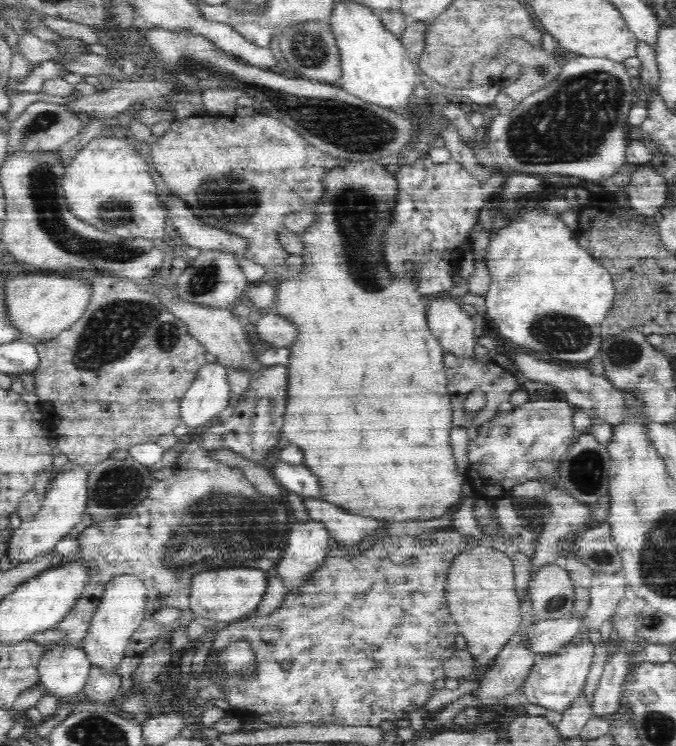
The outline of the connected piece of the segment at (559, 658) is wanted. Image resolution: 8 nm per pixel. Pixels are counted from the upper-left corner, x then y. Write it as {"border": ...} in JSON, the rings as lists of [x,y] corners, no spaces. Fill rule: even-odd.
{"border":[[[587,616],[582,617],[576,634],[566,644],[559,647],[554,653],[534,656],[532,666],[520,684],[519,690],[523,702],[539,704],[546,709],[560,713],[562,708],[568,708],[568,704],[576,696],[574,692],[582,690],[582,686],[585,686],[586,676],[593,661],[596,646],[592,641],[591,631],[589,618]]]}

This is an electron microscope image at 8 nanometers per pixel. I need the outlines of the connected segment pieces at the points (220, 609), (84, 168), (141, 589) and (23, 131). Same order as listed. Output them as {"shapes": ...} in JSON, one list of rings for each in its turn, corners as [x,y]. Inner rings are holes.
{"shapes":[[[[218,568],[218,570],[200,570],[192,575],[189,586],[189,607],[196,617],[213,621],[234,622],[255,611],[267,586],[267,577],[263,570],[256,568]]],[[[115,133],[102,136],[94,136],[82,150],[74,157],[74,160],[64,168],[61,182],[65,192],[65,201],[69,209],[82,220],[97,226],[100,230],[108,230],[122,235],[124,238],[130,236],[143,236],[144,238],[160,239],[160,236],[168,228],[166,212],[161,201],[158,201],[158,192],[152,176],[148,173],[148,166],[144,159],[140,159],[132,147],[126,145],[124,136],[119,137]]],[[[120,574],[108,581],[99,603],[90,616],[80,646],[86,651],[91,664],[101,666],[110,672],[118,671],[119,661],[125,656],[124,648],[131,634],[138,630],[145,620],[146,602],[148,602],[146,596],[146,585],[134,574]]],[[[44,102],[31,104],[10,122],[11,127],[6,131],[6,159],[22,153],[56,153],[67,140],[74,138],[83,129],[85,122],[84,118],[66,111],[62,105]]]]}

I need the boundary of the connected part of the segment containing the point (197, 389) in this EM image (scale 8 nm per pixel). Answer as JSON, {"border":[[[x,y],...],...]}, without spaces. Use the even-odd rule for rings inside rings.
{"border":[[[216,362],[201,366],[190,389],[179,402],[181,422],[193,429],[198,426],[207,427],[215,422],[214,416],[218,416],[228,406],[230,394],[230,386],[226,383],[226,369],[223,364]]]}

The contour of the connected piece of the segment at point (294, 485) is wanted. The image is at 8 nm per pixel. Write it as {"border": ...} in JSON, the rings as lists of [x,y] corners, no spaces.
{"border":[[[280,461],[274,469],[273,476],[285,488],[293,490],[302,497],[322,499],[322,482],[310,468],[304,464],[293,465]]]}

